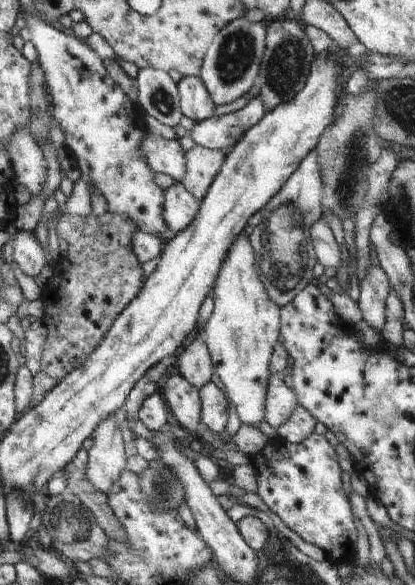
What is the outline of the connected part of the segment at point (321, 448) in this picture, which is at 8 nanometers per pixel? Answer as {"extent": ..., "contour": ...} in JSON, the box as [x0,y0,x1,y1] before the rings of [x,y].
{"extent":[251,433,357,566],"contour":[[[311,433],[302,443],[293,444],[277,436],[251,458],[257,475],[257,496],[277,514],[283,524],[305,542],[323,549],[327,560],[337,566],[351,560],[357,542],[351,504],[341,482],[336,450],[323,435]]]}

